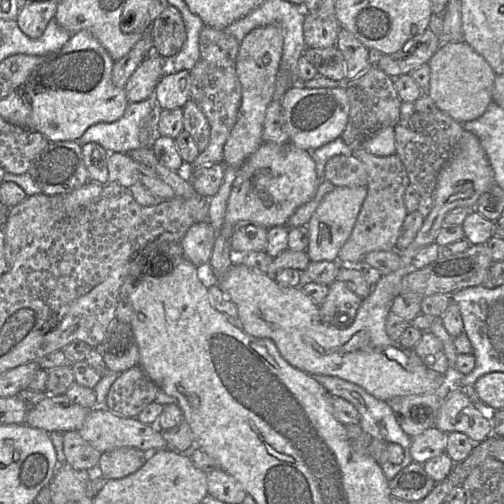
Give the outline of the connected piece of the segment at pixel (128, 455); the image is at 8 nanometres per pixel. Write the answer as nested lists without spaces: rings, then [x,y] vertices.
[[[116,448],[101,454],[96,473],[104,480],[124,478],[139,470],[147,460],[147,454],[137,448]]]

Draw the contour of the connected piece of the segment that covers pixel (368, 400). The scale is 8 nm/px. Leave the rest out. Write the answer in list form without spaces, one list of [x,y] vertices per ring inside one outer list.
[[[328,375],[311,376],[314,377],[314,379],[319,382],[331,396],[337,396],[347,400],[357,409],[360,415],[360,425],[366,433],[377,439],[383,439],[388,442],[397,443],[402,447],[404,457],[401,463],[392,464],[390,462],[384,462],[380,464],[380,467],[382,468],[383,473],[388,481],[391,481],[402,469],[407,467],[413,461],[410,454],[411,437],[403,431],[395,417],[392,408],[386,401],[379,400],[368,393],[361,386],[338,377]]]

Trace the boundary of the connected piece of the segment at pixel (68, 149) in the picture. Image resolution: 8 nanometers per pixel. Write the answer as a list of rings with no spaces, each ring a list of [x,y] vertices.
[[[78,141],[49,142],[27,173],[48,196],[71,193],[89,182]]]

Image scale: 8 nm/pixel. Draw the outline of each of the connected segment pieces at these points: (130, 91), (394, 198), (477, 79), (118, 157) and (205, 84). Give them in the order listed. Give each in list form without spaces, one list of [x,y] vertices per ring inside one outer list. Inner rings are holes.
[[[155,50],[136,68],[124,90],[129,103],[141,102],[153,96],[164,74],[165,59]]]
[[[354,148],[353,155],[365,166],[367,194],[362,203],[353,230],[338,254],[340,264],[360,265],[366,254],[372,251],[395,249],[400,228],[408,214],[404,204],[404,192],[410,184],[406,169],[399,156],[375,156],[363,148]]]
[[[464,40],[444,41],[428,62],[430,81],[427,94],[437,108],[459,123],[479,118],[493,101],[496,73],[489,63]]]
[[[109,152],[107,158],[108,182],[126,188],[141,183],[151,193],[163,200],[174,198],[172,188],[162,181],[151,169],[133,160],[126,153]]]
[[[200,58],[190,70],[192,99],[208,120],[210,139],[207,147],[200,152],[194,162],[186,170],[222,163],[224,145],[233,129],[241,105],[242,88],[236,73],[236,65],[229,68],[217,68]]]

